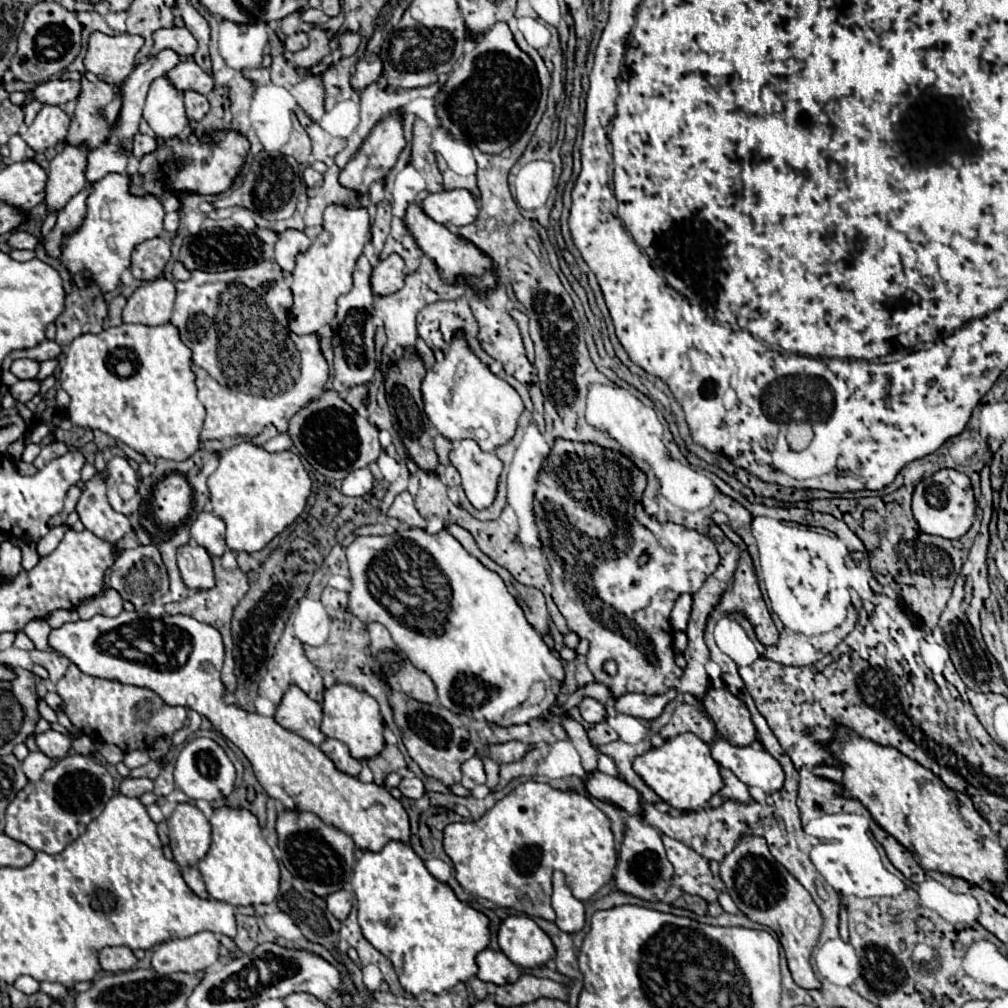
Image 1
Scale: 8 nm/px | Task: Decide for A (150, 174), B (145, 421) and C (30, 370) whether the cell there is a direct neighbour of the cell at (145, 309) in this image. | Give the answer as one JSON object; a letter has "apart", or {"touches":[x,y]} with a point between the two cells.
{"A":"apart","B":{"touches":[146,324]},"C":"apart"}

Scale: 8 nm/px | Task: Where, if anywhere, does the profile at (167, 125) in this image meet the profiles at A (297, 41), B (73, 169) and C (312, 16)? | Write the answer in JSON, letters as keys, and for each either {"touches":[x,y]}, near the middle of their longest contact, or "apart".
{"A":"apart","B":"apart","C":"apart"}

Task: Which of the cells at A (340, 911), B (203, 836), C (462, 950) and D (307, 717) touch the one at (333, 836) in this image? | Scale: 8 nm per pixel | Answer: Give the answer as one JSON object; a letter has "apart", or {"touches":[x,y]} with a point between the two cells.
{"A":{"touches":[333,891]},"B":"apart","C":{"touches":[353,868]},"D":"apart"}

